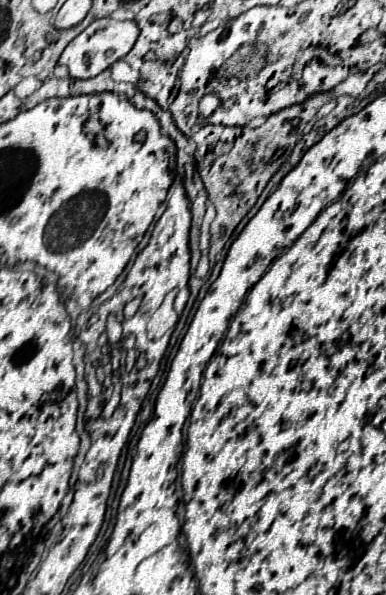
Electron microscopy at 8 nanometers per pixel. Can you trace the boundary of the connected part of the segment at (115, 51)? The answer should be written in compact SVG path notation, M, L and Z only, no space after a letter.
M112 17L96 19L90 23L68 47L62 51L58 63L68 67L68 75L74 79L90 79L108 69L114 61L122 59L136 43L138 39L138 27L134 21L114 21Z

